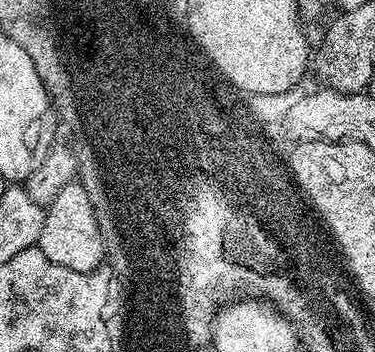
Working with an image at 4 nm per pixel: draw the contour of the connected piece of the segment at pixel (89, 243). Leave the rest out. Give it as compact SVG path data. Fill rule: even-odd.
M79 181L65 185L57 197L47 204L43 216L43 228L38 244L41 253L65 269L77 269L77 273L100 270L104 262L101 230L94 215L93 204Z

